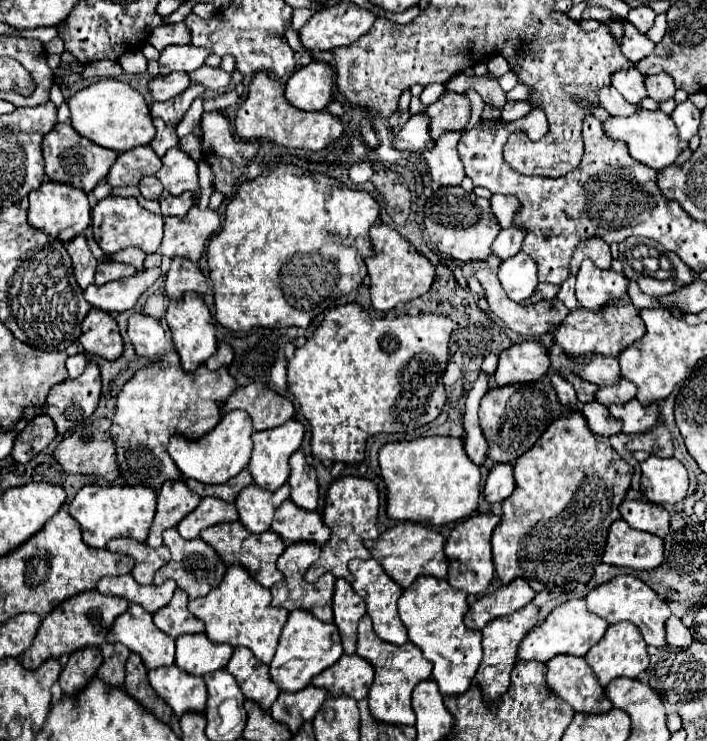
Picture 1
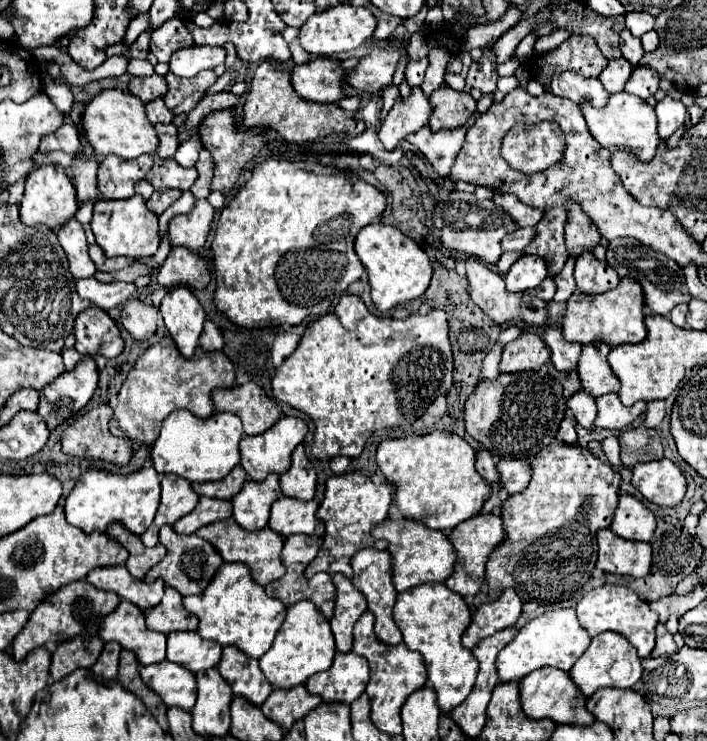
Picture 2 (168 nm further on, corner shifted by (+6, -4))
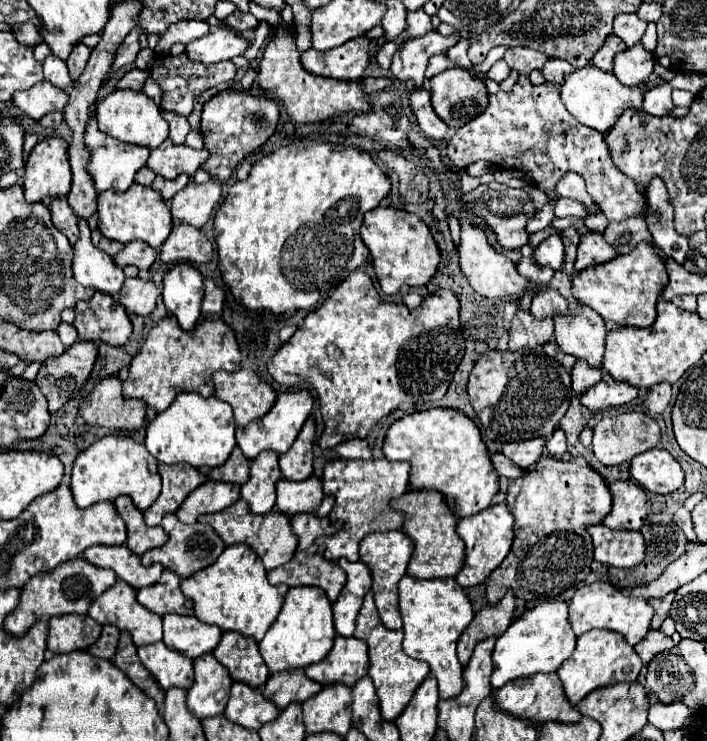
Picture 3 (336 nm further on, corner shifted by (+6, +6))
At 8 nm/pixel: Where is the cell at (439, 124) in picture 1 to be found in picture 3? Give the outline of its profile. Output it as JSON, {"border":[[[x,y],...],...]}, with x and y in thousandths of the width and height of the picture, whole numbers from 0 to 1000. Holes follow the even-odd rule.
{"border":[[[636,92],[608,105],[614,151],[636,170],[653,173],[690,146],[687,113],[656,92]]]}

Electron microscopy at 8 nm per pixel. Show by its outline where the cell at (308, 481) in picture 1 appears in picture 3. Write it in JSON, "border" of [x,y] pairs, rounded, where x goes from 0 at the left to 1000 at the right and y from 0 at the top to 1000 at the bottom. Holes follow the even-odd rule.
{"border":[[[438,561],[427,575],[419,596],[405,613],[396,613],[396,634],[407,648],[433,648],[441,640],[441,594],[447,586],[444,564]]]}

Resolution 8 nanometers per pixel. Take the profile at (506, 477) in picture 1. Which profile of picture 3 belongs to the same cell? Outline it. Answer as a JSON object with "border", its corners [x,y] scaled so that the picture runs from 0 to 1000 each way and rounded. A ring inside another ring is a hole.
{"border":[[[750,591],[750,594],[736,594],[736,596],[716,596],[710,602],[710,613],[719,615],[727,626],[736,632],[750,632],[755,623],[764,621],[769,610],[769,591]]]}

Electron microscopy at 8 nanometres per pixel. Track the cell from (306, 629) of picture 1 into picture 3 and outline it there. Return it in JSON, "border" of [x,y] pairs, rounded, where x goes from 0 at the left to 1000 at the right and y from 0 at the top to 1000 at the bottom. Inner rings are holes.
{"border":[[[416,791],[407,796],[393,834],[365,869],[382,907],[399,907],[433,901],[436,896],[455,891],[467,880],[472,861],[475,850],[470,839],[470,815],[461,807],[461,799],[447,791]]]}

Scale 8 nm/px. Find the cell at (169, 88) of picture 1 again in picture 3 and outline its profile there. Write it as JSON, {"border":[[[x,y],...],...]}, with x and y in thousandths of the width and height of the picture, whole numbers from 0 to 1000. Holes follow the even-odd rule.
{"border":[[[187,92],[187,94],[181,94],[181,97],[167,108],[164,119],[170,119],[170,121],[192,121],[192,124],[195,124],[195,121],[201,121],[201,113],[204,113],[207,103],[212,103],[209,94]]]}

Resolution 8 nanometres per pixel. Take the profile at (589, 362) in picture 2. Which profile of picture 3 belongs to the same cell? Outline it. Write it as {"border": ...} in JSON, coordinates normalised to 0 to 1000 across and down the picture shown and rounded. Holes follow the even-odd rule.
{"border":[[[815,410],[803,424],[786,426],[784,437],[784,459],[798,475],[851,497],[857,437],[837,416]]]}

